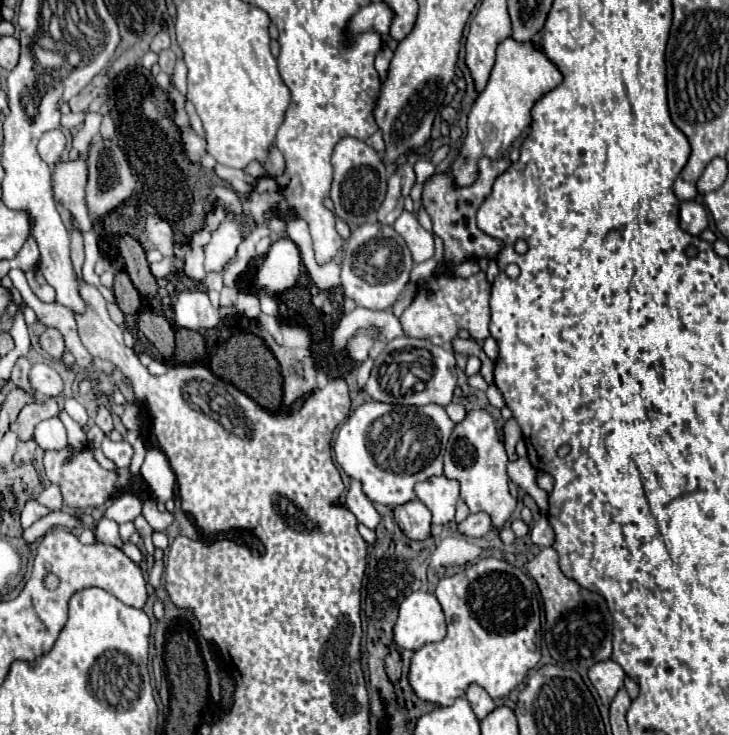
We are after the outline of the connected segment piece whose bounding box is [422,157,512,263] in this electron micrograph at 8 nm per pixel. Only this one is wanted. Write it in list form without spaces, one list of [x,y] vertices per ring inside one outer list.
[[[482,157],[478,161],[478,177],[468,187],[458,187],[454,183],[450,171],[436,173],[424,181],[422,205],[432,219],[432,231],[444,241],[444,259],[446,261],[452,259],[454,263],[464,263],[470,259],[472,261],[480,261],[480,259],[496,261],[498,259],[500,251],[504,249],[504,241],[480,231],[480,227],[476,225],[476,211],[482,205],[482,201],[492,193],[492,185],[494,185],[496,177],[502,175],[510,165],[512,165],[510,159],[506,159],[506,157],[502,157],[502,159]]]

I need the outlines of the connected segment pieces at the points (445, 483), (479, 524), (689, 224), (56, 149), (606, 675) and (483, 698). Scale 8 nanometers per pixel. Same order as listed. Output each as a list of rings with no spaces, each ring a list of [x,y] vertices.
[[[434,475],[416,483],[416,497],[430,509],[432,525],[446,525],[454,519],[458,503],[458,483],[444,475]]]
[[[474,513],[468,515],[462,523],[458,523],[458,531],[466,537],[482,537],[492,529],[492,519],[488,513]]]
[[[682,201],[680,203],[680,227],[690,235],[700,235],[708,227],[706,211],[696,201]]]
[[[54,129],[54,131],[48,131],[40,137],[40,143],[38,143],[38,155],[42,157],[42,161],[46,161],[48,165],[54,165],[62,153],[64,153],[64,145],[66,145],[66,137],[60,129]]]
[[[604,661],[604,663],[596,663],[590,671],[588,677],[592,681],[592,685],[596,687],[602,703],[608,707],[616,695],[616,691],[624,685],[624,669],[616,663],[616,661]]]
[[[470,685],[466,691],[466,699],[472,703],[472,709],[478,719],[484,719],[496,707],[494,699],[480,685]]]

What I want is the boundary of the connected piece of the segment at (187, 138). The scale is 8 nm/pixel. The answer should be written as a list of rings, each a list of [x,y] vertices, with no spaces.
[[[188,131],[188,133],[184,133],[184,137],[182,137],[182,147],[184,147],[186,157],[188,157],[192,163],[198,163],[200,155],[202,155],[204,149],[206,149],[206,141],[202,141],[194,131]]]

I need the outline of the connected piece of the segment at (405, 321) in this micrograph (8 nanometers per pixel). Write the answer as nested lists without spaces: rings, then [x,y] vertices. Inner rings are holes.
[[[434,275],[430,281],[418,281],[418,293],[410,307],[402,313],[400,323],[408,337],[426,337],[432,343],[444,347],[450,345],[458,329],[468,329],[476,341],[486,339],[490,325],[490,285],[486,275],[472,275],[460,279],[454,275]]]

